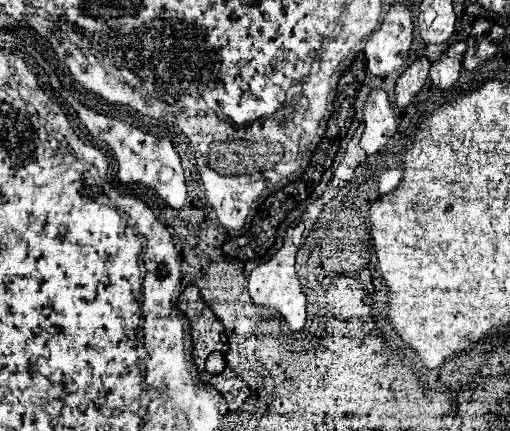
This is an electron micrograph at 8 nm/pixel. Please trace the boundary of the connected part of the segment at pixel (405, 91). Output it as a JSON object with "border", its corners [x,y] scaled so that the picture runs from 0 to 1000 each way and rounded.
{"border":[[[820,135],[808,144],[776,186],[776,241],[780,251],[796,251],[808,227],[820,218],[820,209],[831,200],[839,181],[843,144],[835,135]]]}

